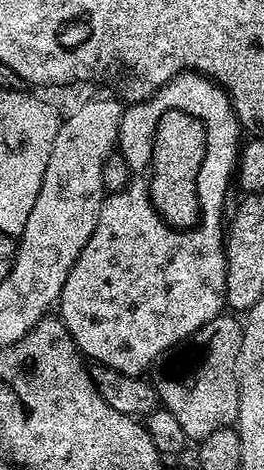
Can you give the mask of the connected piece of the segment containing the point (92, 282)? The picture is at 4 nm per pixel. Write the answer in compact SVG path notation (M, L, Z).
M184 71L164 84L150 99L131 103L123 110L117 150L127 162L131 172L145 172L149 168L157 125L160 117L169 110L190 111L192 116L202 119L206 130L206 156L197 180L201 207L201 218L197 226L190 230L170 227L150 203L147 180L131 178L122 191L107 194L102 201L95 231L84 245L79 259L72 265L61 298L56 304L57 314L83 356L90 361L98 359L94 361L101 366L113 367L114 370L123 371L126 375L142 375L145 367L153 368L163 356L173 352L200 328L208 325L208 321L223 314L227 306L226 245L222 210L226 207L226 194L229 193L230 183L232 187L232 180L238 170L238 152L244 142L244 128L238 122L234 102L219 83L215 83L206 75L198 74L197 71Z

